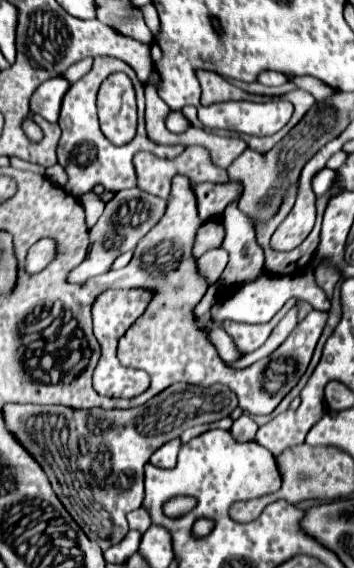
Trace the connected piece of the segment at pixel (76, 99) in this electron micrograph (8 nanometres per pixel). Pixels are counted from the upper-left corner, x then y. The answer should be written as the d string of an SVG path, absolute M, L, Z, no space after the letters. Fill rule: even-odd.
M96 57L92 71L86 73L80 81L72 83L72 87L68 89L68 93L64 95L64 101L62 101L58 125L62 127L62 137L58 143L58 163L68 173L68 183L64 189L68 193L72 193L74 197L78 197L86 191L92 191L96 185L102 185L110 193L136 187L138 175L136 175L136 169L132 169L132 157L140 151L146 151L146 153L152 153L152 155L158 155L164 159L178 157L184 151L184 147L180 147L180 145L174 149L168 149L168 147L158 147L154 141L148 139L146 129L144 129L144 83L138 81L138 77L130 65L126 65L124 61L114 59L114 57ZM116 71L124 71L132 79L134 89L138 93L138 133L130 143L126 143L122 147L110 143L104 137L104 133L100 131L100 125L98 125L98 115L96 115L98 87L108 75L112 75Z

